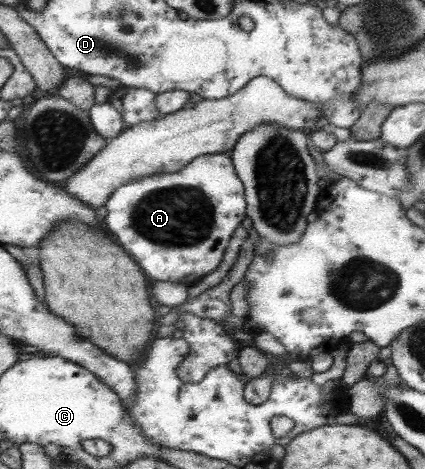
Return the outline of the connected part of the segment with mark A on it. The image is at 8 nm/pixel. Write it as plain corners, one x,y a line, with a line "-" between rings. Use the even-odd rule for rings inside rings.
219,153
197,157
179,172
129,183
113,193
104,209
108,210
107,230
119,238
150,277
161,282
183,282
191,287
221,268
233,235
248,217
248,200
244,179
238,174
231,153

